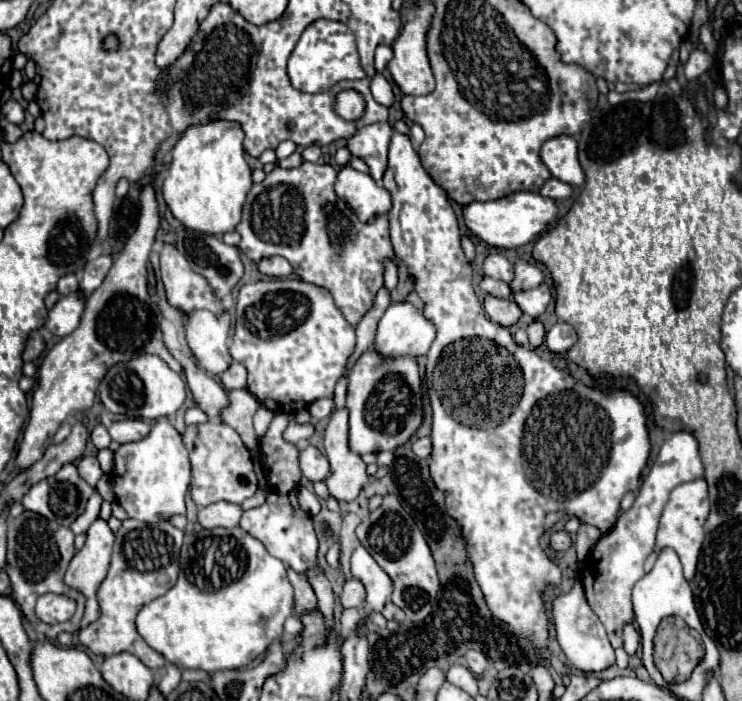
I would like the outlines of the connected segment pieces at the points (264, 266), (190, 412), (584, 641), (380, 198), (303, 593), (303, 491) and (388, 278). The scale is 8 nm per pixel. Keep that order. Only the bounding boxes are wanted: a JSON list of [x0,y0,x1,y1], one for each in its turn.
[[259,257,293,277],[185,407,207,425],[553,583,615,671],[335,165,391,221],[287,569,317,615],[298,486,321,516],[385,259,397,291]]

